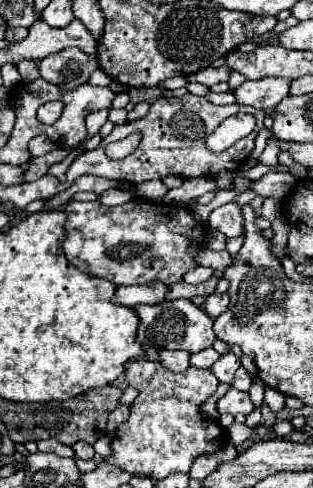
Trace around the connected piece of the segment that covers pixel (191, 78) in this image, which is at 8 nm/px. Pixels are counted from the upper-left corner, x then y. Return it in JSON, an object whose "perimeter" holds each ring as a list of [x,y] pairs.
{"perimeter":[[[208,66],[206,70],[198,70],[198,74],[188,74],[186,80],[188,82],[198,82],[198,84],[204,84],[204,86],[214,86],[218,82],[224,82],[228,80],[228,72],[230,68],[228,66],[222,66],[222,68],[212,68]]]}

